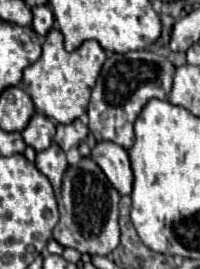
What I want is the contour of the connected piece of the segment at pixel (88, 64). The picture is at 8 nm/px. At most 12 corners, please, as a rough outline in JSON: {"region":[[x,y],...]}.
{"region":[[59,29],[23,71],[35,111],[71,123],[105,63],[97,41],[73,53]]}

